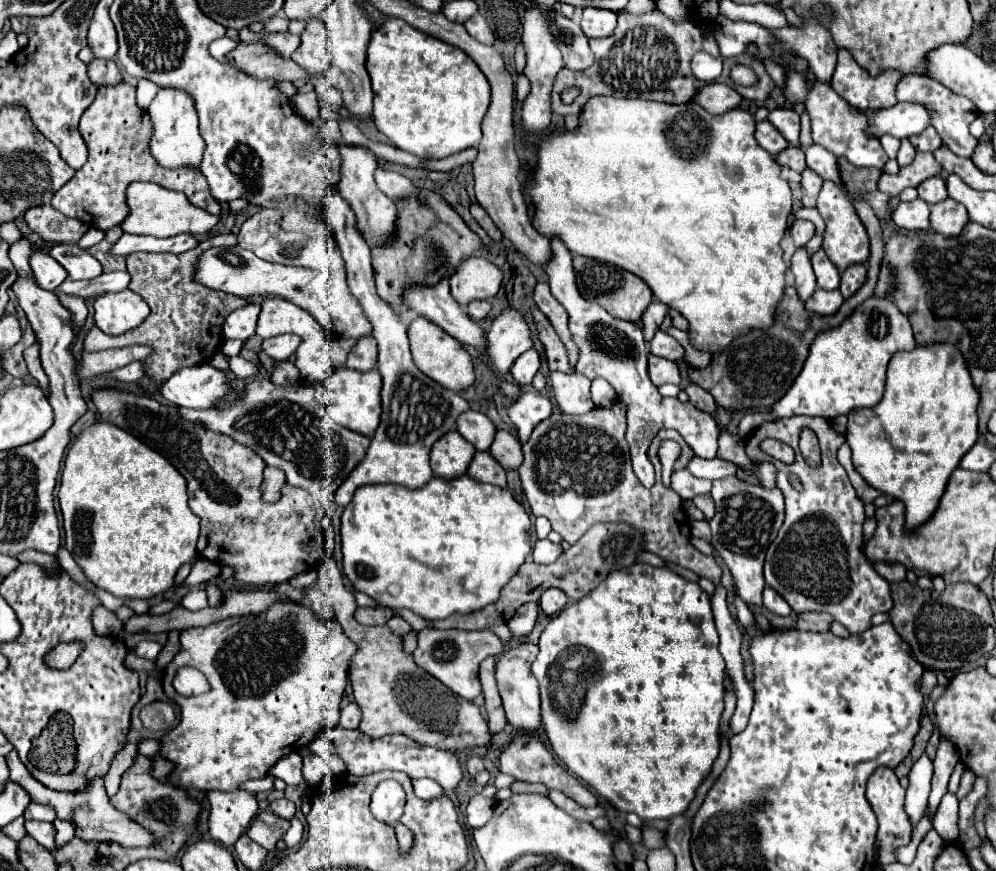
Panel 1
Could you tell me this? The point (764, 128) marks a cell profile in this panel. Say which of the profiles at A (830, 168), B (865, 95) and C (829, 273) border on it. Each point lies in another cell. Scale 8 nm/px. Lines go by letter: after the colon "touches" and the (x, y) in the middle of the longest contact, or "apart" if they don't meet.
A: apart
B: apart
C: apart

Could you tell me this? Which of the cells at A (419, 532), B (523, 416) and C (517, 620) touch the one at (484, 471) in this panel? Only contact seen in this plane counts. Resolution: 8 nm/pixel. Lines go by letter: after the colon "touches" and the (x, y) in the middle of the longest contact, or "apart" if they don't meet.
A: touches (485, 482)
B: apart
C: apart

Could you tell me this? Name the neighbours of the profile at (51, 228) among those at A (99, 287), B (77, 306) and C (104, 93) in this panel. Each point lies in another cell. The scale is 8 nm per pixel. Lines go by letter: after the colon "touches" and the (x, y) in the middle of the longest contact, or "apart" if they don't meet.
A: apart
B: apart
C: touches (69, 216)

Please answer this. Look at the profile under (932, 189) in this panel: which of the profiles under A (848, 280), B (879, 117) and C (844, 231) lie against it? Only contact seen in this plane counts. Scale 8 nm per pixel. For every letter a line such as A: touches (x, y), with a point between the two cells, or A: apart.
A: apart
B: apart
C: apart

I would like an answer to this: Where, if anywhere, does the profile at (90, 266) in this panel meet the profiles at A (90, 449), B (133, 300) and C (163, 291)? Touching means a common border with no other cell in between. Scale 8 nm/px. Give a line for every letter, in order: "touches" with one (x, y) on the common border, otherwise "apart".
A: apart
B: apart
C: apart

